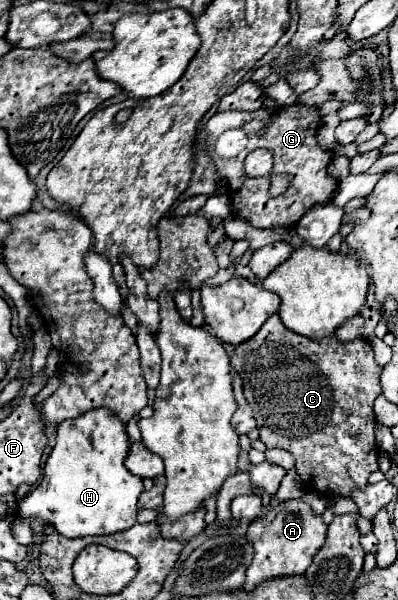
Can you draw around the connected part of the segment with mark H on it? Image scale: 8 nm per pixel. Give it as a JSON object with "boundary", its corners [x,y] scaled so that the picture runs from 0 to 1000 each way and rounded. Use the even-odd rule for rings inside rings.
{"boundary":[[[244,680],[244,683],[224,683],[183,700],[158,700],[148,710],[143,710],[143,740],[138,747],[128,750],[123,763],[118,763],[118,773],[113,773],[113,783],[108,783],[108,797],[103,803],[48,837],[48,860],[58,863],[103,863],[113,873],[133,873],[143,880],[143,887],[153,887],[158,893],[168,897],[204,897],[204,893],[249,893],[249,890],[289,890],[289,887],[309,887],[319,880],[329,880],[334,873],[344,873],[344,833],[359,820],[359,800],[344,797],[339,790],[329,790],[314,777],[309,777],[309,767],[319,763],[324,757],[324,727],[319,727],[319,717],[314,717],[314,703],[304,703],[299,693],[289,693],[274,680]]]}

